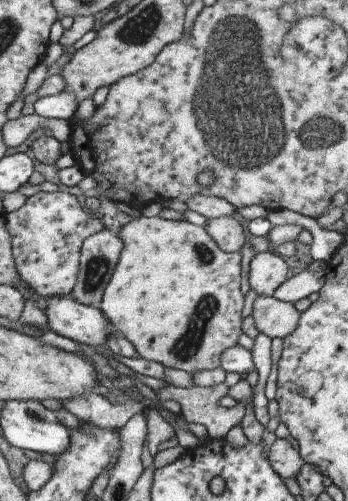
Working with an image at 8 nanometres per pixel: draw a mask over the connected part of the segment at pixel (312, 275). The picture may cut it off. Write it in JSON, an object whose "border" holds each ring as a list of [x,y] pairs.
{"border":[[[302,271],[288,279],[284,279],[282,284],[271,294],[272,297],[280,301],[293,303],[304,297],[318,292],[324,284],[323,277],[326,271]]]}

